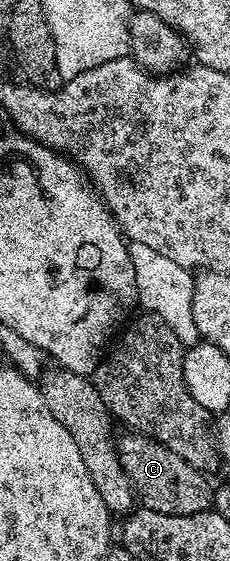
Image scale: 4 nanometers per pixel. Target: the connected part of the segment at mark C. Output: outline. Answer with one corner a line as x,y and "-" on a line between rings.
127,431
117,441
121,467
129,475
129,483
135,489
142,508
161,511
165,515
197,515
206,513
213,505
213,485
207,482
208,474
191,466
169,448
159,445
151,437

